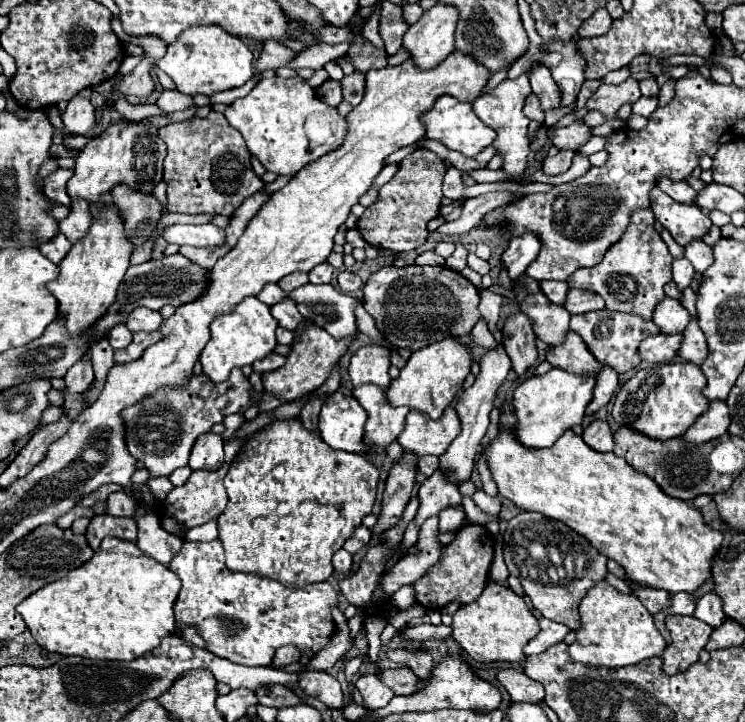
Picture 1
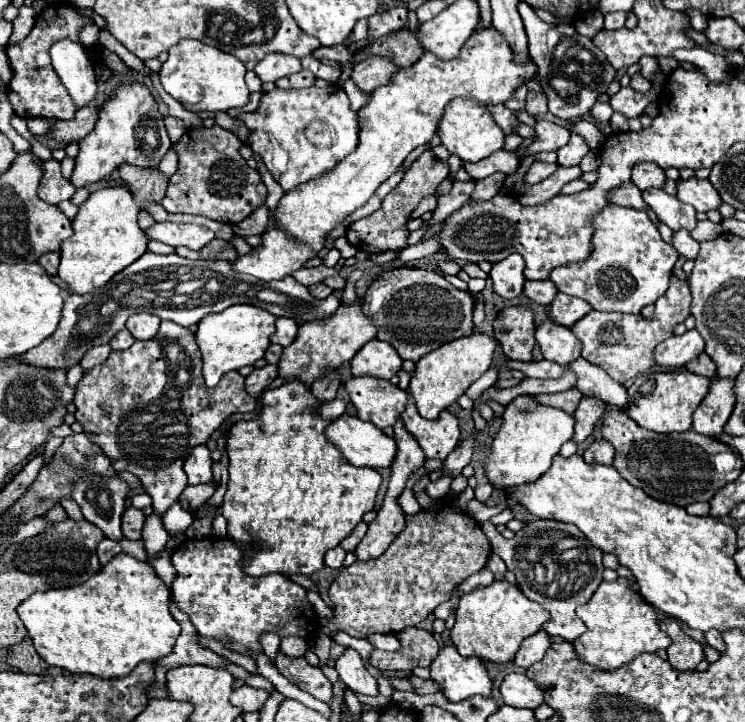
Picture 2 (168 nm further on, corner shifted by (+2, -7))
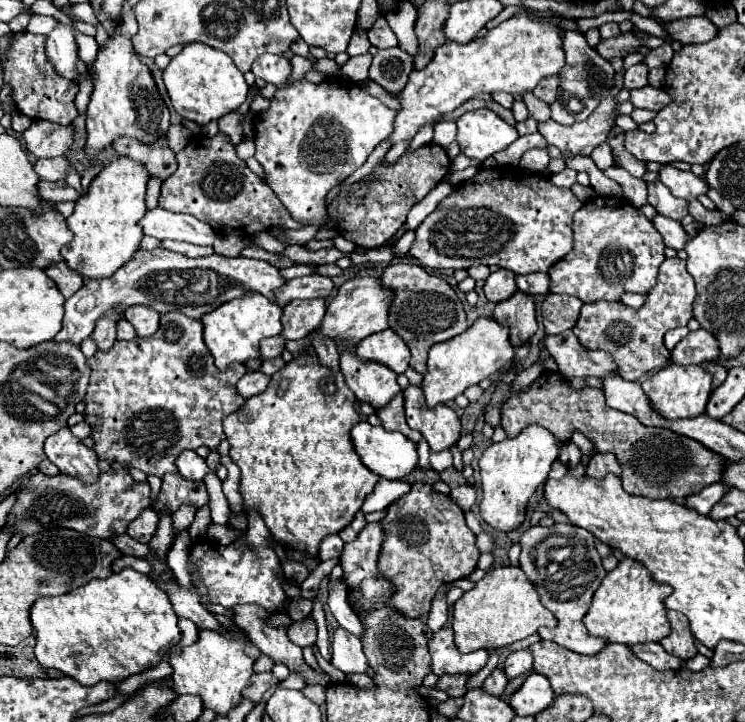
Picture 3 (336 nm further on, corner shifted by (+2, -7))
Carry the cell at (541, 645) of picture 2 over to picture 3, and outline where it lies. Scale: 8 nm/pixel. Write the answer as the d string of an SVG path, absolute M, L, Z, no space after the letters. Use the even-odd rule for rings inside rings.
M517 650L511 652L505 660L505 676L515 678L521 674L529 674L533 668L533 654L531 650Z

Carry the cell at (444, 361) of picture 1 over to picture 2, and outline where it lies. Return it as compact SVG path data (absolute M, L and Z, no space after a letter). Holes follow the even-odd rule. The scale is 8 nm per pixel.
M473 332L471 336L459 338L455 342L447 342L441 348L423 356L417 362L415 374L411 376L411 384L409 384L409 392L415 398L419 414L427 420L435 420L441 410L449 408L461 394L465 394L465 390L475 380L479 380L491 368L495 348L497 348L497 340L493 336Z

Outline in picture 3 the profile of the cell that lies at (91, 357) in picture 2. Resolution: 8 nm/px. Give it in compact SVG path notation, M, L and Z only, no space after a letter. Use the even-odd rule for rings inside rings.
M103 316L93 330L93 340L101 352L107 352L115 344L115 324L121 316Z

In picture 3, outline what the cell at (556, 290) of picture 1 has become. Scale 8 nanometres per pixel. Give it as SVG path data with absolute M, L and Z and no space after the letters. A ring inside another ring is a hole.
M545 272L517 276L517 288L529 296L545 296L549 292L549 276Z

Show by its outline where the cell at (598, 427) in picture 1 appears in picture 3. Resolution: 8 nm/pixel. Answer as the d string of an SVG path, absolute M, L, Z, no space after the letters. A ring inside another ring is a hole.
M595 452L587 464L587 476L603 478L609 472L613 472L615 476L621 476L621 468L619 468L617 458L611 452Z

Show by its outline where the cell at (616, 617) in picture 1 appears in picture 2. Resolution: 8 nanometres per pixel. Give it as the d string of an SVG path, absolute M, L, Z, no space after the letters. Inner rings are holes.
M627 578L601 582L591 600L577 608L577 616L585 622L587 632L575 642L575 650L583 662L597 668L613 670L631 662L639 654L655 652L671 644L671 638L657 624L657 610L641 598L633 582Z

